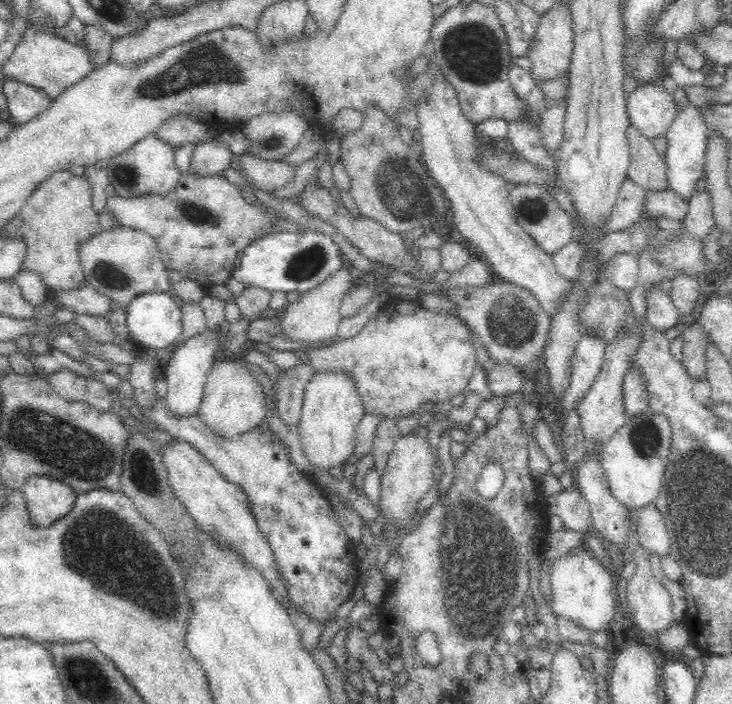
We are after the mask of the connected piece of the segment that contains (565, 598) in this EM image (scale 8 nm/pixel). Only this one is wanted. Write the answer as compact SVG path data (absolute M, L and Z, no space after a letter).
M586 545L576 547L557 558L550 566L550 573L553 596L551 610L556 617L571 620L592 634L611 627L612 617L618 610L616 579Z

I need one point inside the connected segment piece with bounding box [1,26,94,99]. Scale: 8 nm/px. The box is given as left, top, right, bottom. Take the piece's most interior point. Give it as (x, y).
(41, 60)

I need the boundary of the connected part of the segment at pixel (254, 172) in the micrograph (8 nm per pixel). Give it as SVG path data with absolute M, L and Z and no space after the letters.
M240 156L240 173L244 179L252 182L256 188L273 193L287 187L296 177L296 168L284 160L264 160L258 156Z

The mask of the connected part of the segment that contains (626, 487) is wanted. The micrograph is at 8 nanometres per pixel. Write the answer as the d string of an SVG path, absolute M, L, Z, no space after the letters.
M648 408L628 418L623 426L600 449L600 464L612 496L632 513L654 504L658 494L660 494L663 476L666 472L670 450L672 449L672 425L670 425L670 419L664 415L656 414Z

